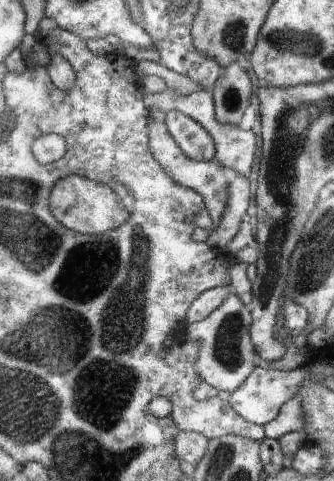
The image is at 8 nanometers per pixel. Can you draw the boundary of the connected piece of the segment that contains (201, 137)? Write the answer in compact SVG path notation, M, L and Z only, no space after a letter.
M179 110L165 113L166 131L170 132L182 153L190 159L211 161L215 157L215 144L212 136L201 124Z

